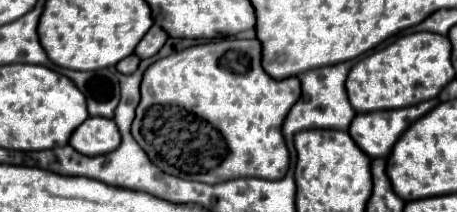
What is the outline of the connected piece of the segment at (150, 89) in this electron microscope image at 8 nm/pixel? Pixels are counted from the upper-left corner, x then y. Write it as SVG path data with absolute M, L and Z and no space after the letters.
M224 38L218 42L198 44L156 60L144 72L140 84L140 104L132 124L132 136L148 154L150 162L166 174L196 182L216 184L232 178L256 176L280 180L288 172L288 150L282 138L282 122L300 96L300 80L270 78L260 64L262 48L258 40Z

